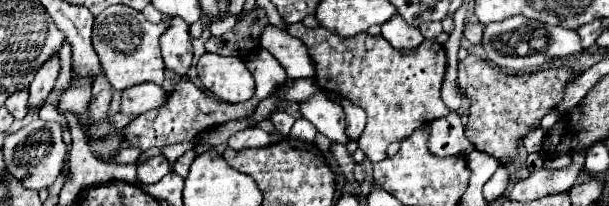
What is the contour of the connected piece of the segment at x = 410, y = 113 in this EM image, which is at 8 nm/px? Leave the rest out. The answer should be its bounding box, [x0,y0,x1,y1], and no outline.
[286,23,450,165]

